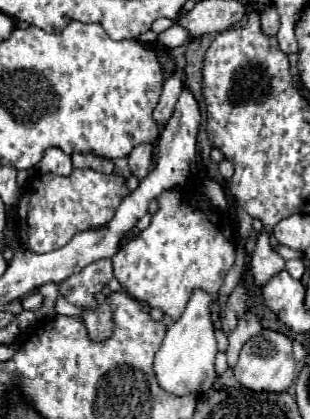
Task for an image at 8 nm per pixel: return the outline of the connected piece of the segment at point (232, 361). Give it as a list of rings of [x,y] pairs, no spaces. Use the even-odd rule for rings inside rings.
[[[244,315],[244,317],[238,321],[238,327],[228,335],[230,345],[228,345],[226,357],[228,357],[228,367],[230,367],[230,369],[236,365],[236,359],[238,359],[238,353],[240,353],[242,345],[244,345],[250,337],[258,335],[260,331],[262,331],[262,325],[260,325],[258,317],[254,317],[254,315]]]

